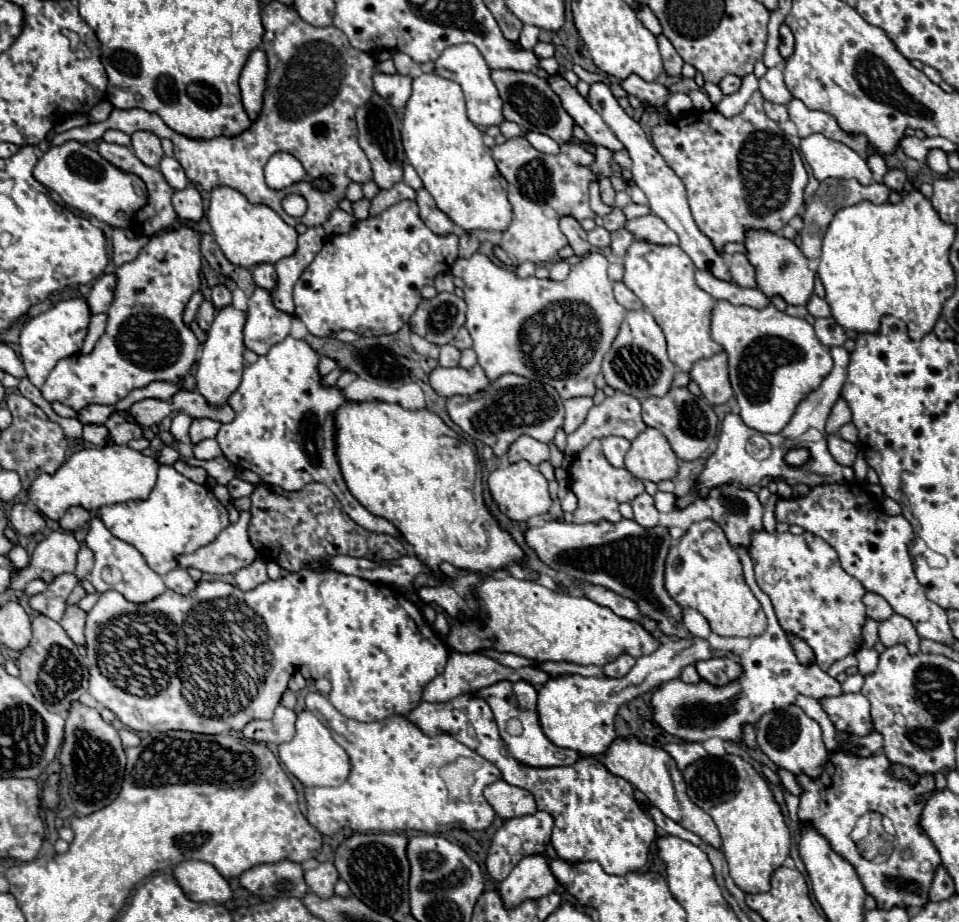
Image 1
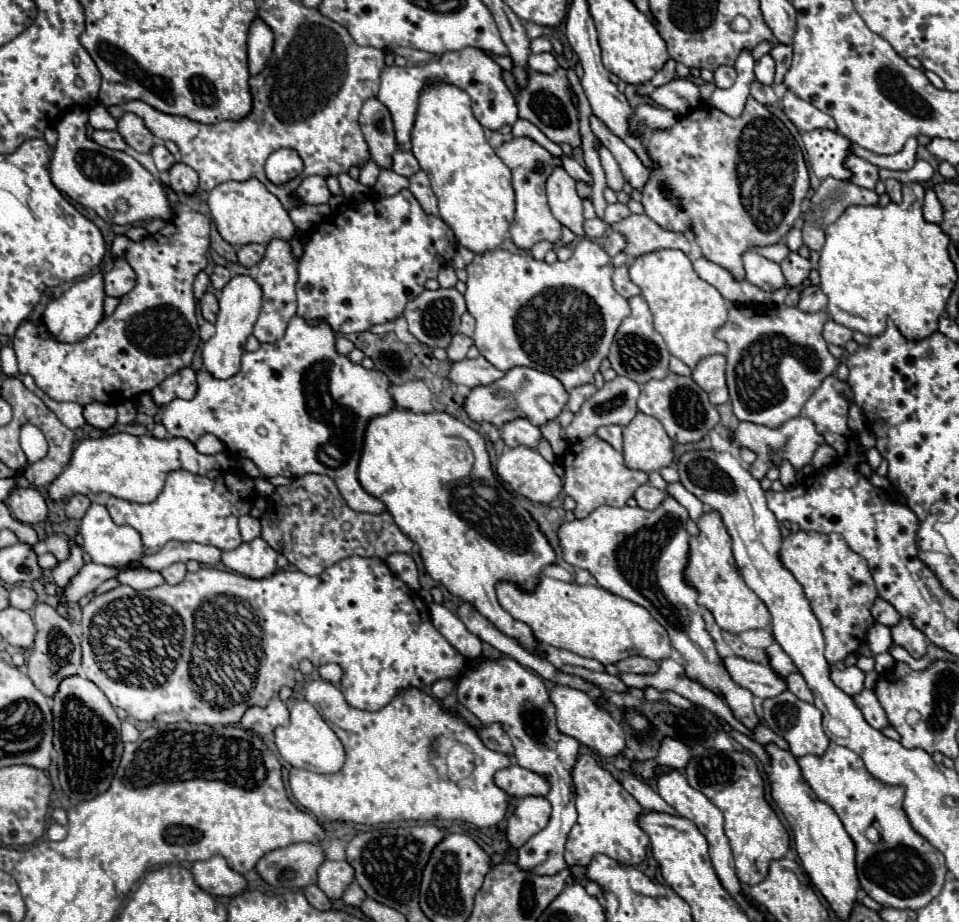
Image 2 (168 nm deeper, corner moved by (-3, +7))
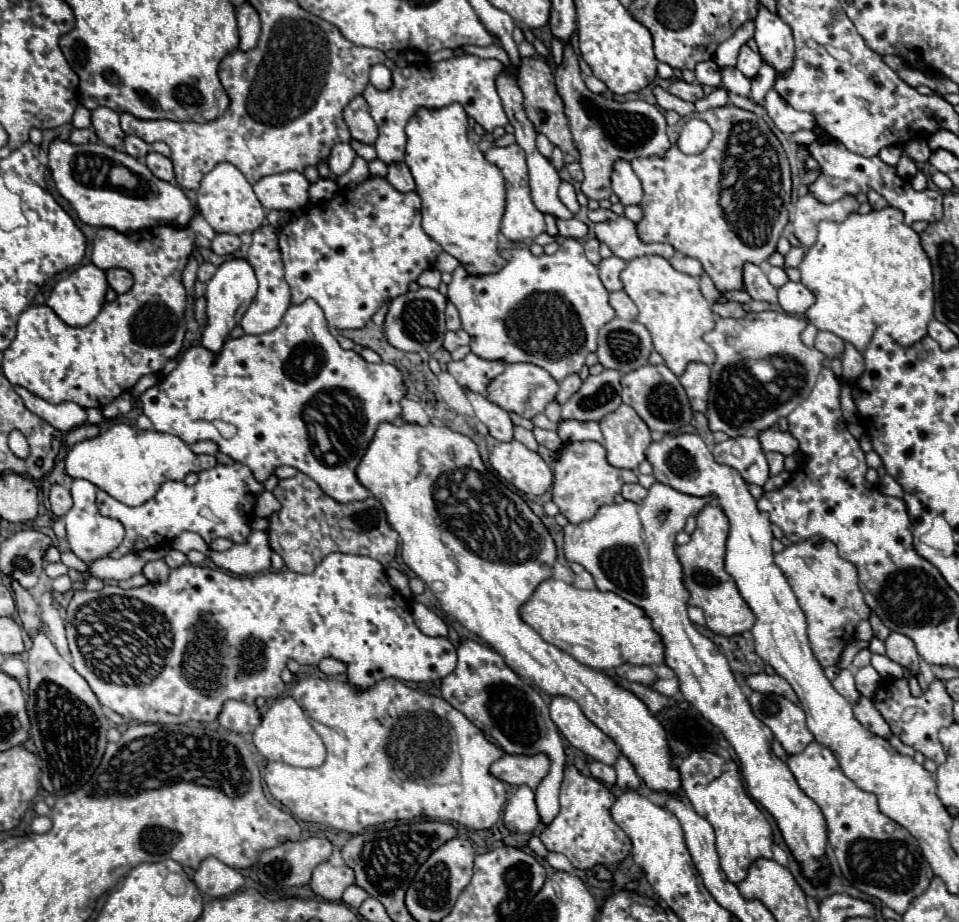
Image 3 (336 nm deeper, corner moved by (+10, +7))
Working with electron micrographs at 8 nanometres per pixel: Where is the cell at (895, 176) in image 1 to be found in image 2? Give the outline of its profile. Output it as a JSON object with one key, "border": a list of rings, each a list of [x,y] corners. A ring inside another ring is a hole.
{"border":[[[885,180],[885,188],[887,188],[887,194],[889,194],[891,202],[899,204],[901,202],[901,182],[897,182],[897,180]]]}

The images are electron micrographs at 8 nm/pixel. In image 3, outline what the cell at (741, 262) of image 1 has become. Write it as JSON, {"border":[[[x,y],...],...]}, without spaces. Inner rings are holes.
{"border":[[[746,264],[744,266],[744,290],[754,298],[754,300],[764,300],[770,304],[776,304],[776,288],[768,282],[764,270],[756,264]]]}

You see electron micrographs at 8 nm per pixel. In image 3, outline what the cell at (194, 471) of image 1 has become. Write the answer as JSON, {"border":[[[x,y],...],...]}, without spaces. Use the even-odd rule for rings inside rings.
{"border":[[[113,424],[106,432],[74,444],[68,450],[64,464],[70,478],[88,480],[126,506],[140,506],[156,494],[164,480],[184,480],[188,472],[202,472],[218,462],[214,456],[194,454],[190,446],[174,434]]]}

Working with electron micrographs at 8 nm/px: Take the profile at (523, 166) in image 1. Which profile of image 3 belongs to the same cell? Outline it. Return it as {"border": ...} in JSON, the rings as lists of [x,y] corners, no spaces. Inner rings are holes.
{"border":[[[510,144],[506,148],[492,146],[486,154],[486,160],[496,164],[506,180],[506,212],[502,218],[502,234],[512,240],[512,242],[526,242],[536,238],[538,234],[546,232],[544,226],[544,214],[542,214],[533,204],[528,188],[528,168],[526,168],[526,154],[518,144]]]}

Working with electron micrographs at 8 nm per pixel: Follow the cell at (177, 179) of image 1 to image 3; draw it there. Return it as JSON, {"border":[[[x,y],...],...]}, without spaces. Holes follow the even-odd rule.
{"border":[[[126,136],[126,152],[138,160],[146,158],[146,154],[150,152],[148,144],[142,142],[138,136]]]}

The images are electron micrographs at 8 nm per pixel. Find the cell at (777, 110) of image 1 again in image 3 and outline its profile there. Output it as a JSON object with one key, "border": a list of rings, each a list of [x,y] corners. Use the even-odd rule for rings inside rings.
{"border":[[[722,68],[722,86],[738,96],[750,96],[750,80],[736,68]]]}

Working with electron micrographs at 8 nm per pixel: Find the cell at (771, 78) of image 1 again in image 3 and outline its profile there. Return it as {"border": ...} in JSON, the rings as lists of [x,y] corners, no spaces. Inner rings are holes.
{"border":[[[742,46],[736,68],[738,68],[746,78],[754,80],[754,74],[758,74],[760,66],[762,66],[762,56],[760,56],[758,52],[752,52],[748,46]]]}

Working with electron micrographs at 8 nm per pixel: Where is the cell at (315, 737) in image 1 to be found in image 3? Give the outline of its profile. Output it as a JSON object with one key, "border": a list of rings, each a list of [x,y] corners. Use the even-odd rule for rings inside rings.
{"border":[[[292,696],[278,698],[262,716],[262,724],[254,730],[254,746],[270,762],[286,762],[300,768],[318,768],[326,760],[326,748],[322,738],[310,726],[304,710]]]}

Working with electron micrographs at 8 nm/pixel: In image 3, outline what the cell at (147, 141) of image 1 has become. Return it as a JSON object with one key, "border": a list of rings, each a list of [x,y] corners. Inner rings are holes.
{"border":[[[100,106],[96,110],[92,110],[92,126],[98,134],[98,138],[106,144],[106,146],[112,146],[112,148],[118,148],[124,144],[124,130],[120,128],[120,116],[118,112],[106,108],[106,106]]]}

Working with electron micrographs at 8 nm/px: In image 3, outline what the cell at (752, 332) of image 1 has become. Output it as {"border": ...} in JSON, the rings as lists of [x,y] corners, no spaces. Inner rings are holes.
{"border":[[[766,310],[760,314],[746,314],[744,318],[718,318],[714,330],[704,334],[704,340],[714,348],[716,362],[712,364],[712,384],[708,402],[708,424],[712,432],[726,432],[728,436],[756,436],[760,430],[774,426],[780,418],[786,418],[814,388],[822,370],[824,354],[816,348],[804,346],[800,340],[802,330],[808,326],[808,318],[792,316],[788,312]]]}

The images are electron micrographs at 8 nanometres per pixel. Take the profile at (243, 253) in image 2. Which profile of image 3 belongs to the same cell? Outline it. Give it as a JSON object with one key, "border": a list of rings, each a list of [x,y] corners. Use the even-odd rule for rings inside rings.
{"border":[[[216,234],[216,238],[212,240],[212,250],[220,256],[228,256],[234,254],[236,250],[240,250],[242,240],[234,234]]]}

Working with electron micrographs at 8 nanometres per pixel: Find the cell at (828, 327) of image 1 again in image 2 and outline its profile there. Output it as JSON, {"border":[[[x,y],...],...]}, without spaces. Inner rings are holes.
{"border":[[[827,320],[825,328],[823,328],[823,338],[829,342],[829,344],[835,344],[835,346],[841,346],[845,348],[845,344],[853,338],[853,332],[845,326],[839,326],[837,322],[833,320]]]}

